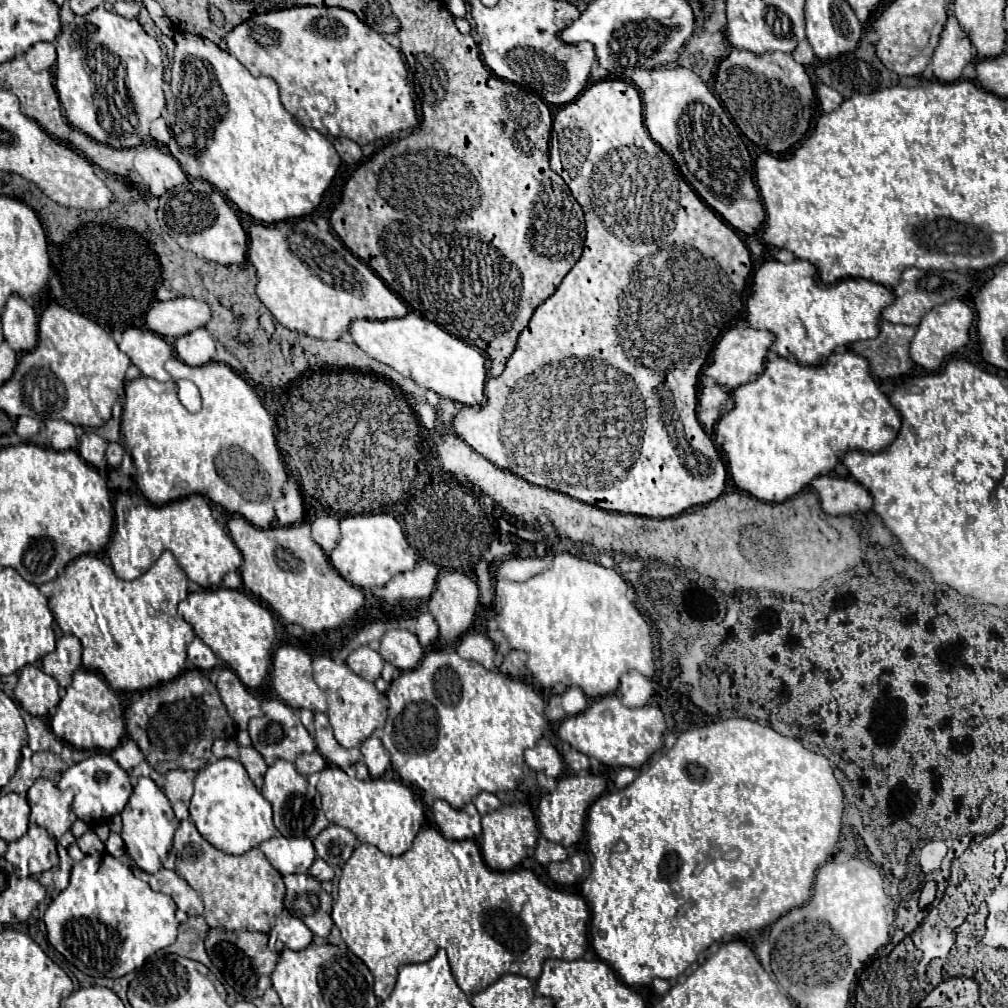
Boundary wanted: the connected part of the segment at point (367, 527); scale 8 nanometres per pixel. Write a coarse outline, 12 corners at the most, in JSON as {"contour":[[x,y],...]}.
{"contour":[[395,517],[341,519],[339,575],[383,587],[419,557]]}

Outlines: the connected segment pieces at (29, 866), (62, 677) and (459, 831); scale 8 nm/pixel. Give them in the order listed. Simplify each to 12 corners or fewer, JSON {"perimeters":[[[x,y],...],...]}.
{"perimeters":[[[39,825],[8,843],[17,875],[41,875],[59,863],[57,841]],[[57,639],[57,649],[43,657],[43,671],[61,687],[81,669],[81,641]],[[435,801],[431,811],[447,839],[476,839],[481,816],[473,803],[453,809]]]}

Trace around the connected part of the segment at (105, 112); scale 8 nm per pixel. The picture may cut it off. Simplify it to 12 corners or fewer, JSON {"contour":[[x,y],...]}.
{"contour":[[103,5],[57,37],[67,121],[115,149],[165,111],[163,51]]}

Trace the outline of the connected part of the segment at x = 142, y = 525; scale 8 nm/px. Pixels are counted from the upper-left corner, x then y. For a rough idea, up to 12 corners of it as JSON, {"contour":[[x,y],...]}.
{"contour":[[203,495],[161,507],[115,501],[107,549],[133,581],[171,551],[217,587],[243,565]]}

